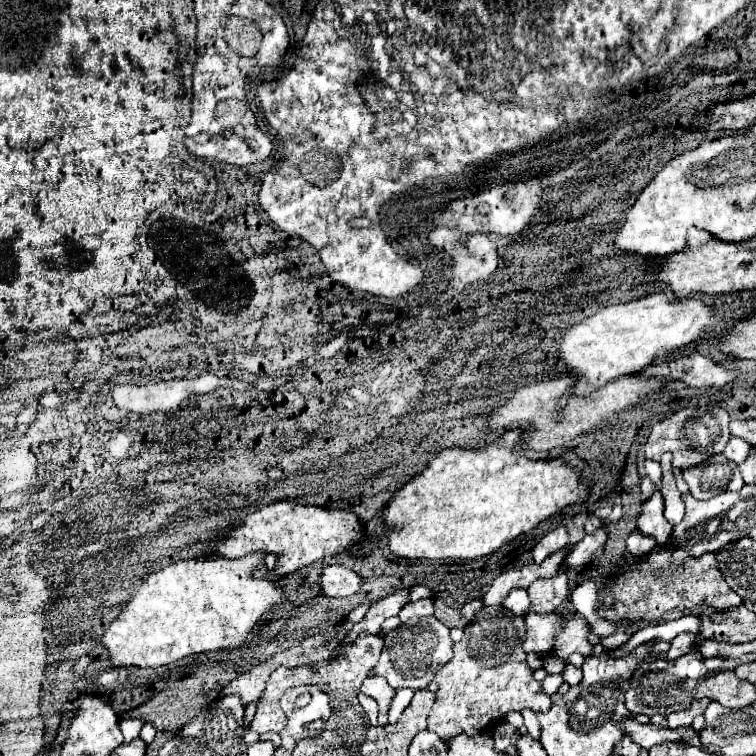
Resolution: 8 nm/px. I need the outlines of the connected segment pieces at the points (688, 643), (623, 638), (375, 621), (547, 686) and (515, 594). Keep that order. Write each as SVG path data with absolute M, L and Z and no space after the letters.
M680 634L670 644L670 650L666 652L666 660L676 660L688 652L692 652L692 642L696 640L696 634Z
M618 630L616 634L612 634L612 636L608 636L608 638L602 638L602 646L604 646L604 648L618 648L618 646L626 644L626 642L630 640L630 636L632 636L632 632L622 632L622 630Z
M398 590L398 592L394 592L394 594L386 596L386 598L382 598L380 602L372 604L368 614L358 624L362 624L362 630L370 628L370 632L376 634L380 630L382 622L392 618L392 616L398 616L398 612L402 610L402 606L406 602L408 602L408 590Z
M548 674L544 680L542 680L542 690L548 694L548 696L554 696L558 692L562 684L562 676L560 674Z
M514 588L508 598L502 604L506 610L510 610L514 616L524 616L530 610L530 598L524 588Z

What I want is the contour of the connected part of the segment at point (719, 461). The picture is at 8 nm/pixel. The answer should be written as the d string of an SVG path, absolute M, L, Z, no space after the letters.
M722 454L710 456L706 462L682 470L684 480L690 486L690 494L698 500L710 500L712 496L732 490L738 492L744 480L734 462L728 462Z

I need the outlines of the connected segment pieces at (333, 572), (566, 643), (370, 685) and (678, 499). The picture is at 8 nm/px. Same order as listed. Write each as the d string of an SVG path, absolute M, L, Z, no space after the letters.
M326 566L322 572L322 592L330 598L346 598L362 592L364 578L346 566Z
M568 620L564 626L564 632L560 634L560 638L556 638L556 656L560 658L568 658L572 652L580 652L582 656L590 656L592 654L592 642L588 640L588 622L586 620Z
M370 676L364 680L360 690L378 702L378 708L380 708L378 724L388 724L388 708L390 708L390 700L394 696L394 690L388 686L388 682L384 682L384 678L380 678L380 676Z
M666 452L660 460L662 466L662 496L664 496L664 517L673 525L680 523L685 514L684 502L682 502L682 494L676 488L676 478L672 472L672 454Z

